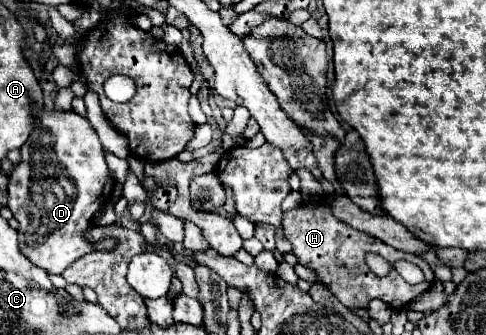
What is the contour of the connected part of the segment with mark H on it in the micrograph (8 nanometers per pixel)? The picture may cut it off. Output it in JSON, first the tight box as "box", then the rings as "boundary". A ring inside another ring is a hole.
{"box":[282,199,436,309],"boundary":[[[326,199],[304,201],[296,209],[286,211],[284,219],[282,219],[282,229],[284,229],[284,235],[288,237],[288,241],[292,243],[292,253],[298,257],[298,261],[302,265],[314,269],[316,275],[318,275],[318,281],[324,283],[338,297],[338,301],[342,305],[346,305],[346,307],[366,309],[372,299],[382,299],[390,307],[402,309],[402,307],[406,307],[408,301],[412,301],[414,297],[418,297],[424,291],[428,291],[432,287],[434,279],[436,279],[434,271],[430,269],[430,265],[420,255],[410,255],[410,253],[402,253],[398,249],[392,249],[390,245],[384,245],[382,241],[374,239],[372,235],[360,233],[354,227],[350,227],[348,223],[336,219],[332,209],[328,207]],[[366,251],[378,253],[390,263],[394,263],[398,259],[406,259],[410,263],[420,265],[420,269],[426,273],[424,283],[410,285],[394,269],[386,277],[374,275],[368,269],[368,265],[364,263],[364,253]]]}

